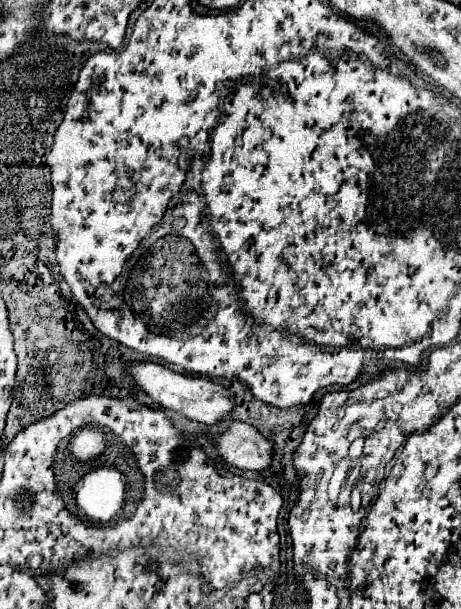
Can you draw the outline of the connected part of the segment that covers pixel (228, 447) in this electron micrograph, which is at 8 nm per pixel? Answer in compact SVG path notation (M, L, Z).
M232 422L232 426L218 438L216 448L220 456L244 470L264 470L272 464L272 442L266 440L252 424Z

